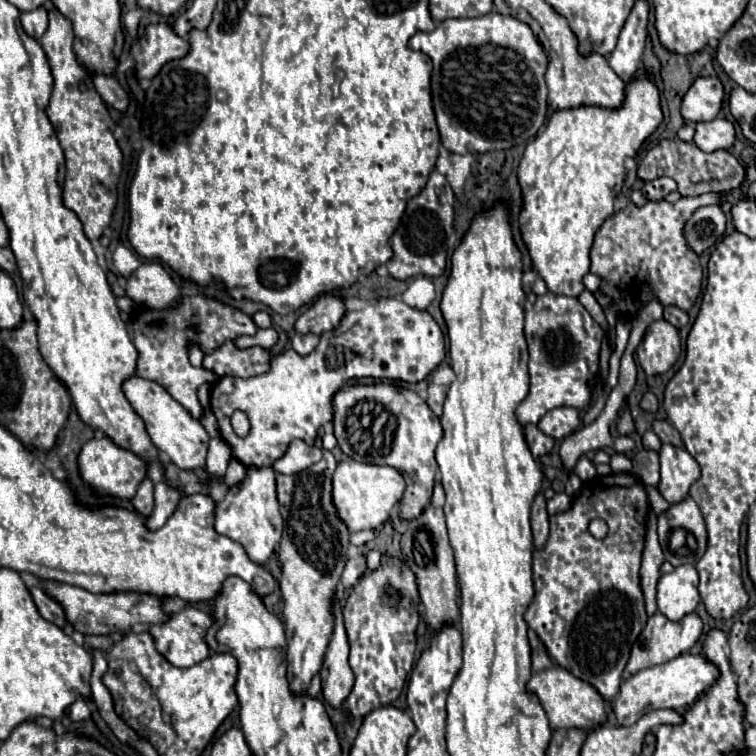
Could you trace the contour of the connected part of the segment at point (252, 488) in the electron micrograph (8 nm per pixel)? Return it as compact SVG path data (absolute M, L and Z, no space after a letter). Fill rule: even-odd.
M248 468L248 474L246 474L244 482L232 486L228 490L224 502L220 502L216 506L214 528L216 528L218 534L228 536L230 540L238 542L246 550L248 558L254 564L264 566L270 560L270 556L274 554L280 540L282 540L282 516L280 516L280 504L278 504L278 498L276 498L276 474L274 474L274 470L272 468Z

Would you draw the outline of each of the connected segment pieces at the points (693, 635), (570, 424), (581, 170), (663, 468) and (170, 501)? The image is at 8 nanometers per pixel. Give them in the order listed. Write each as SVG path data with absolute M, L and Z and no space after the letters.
M656 612L654 616L648 618L644 630L640 632L640 636L638 636L640 642L634 644L634 648L630 652L630 660L626 664L626 670L624 670L622 678L626 680L626 678L634 676L638 670L644 670L644 668L650 668L650 666L656 666L656 664L664 664L664 662L688 652L696 644L696 640L700 638L700 634L702 634L702 620L700 620L700 616L696 612L684 616L678 622L672 622L664 614Z
M560 406L560 408L554 408L554 410L548 410L540 422L538 422L538 428L546 434L546 436L552 436L554 440L562 440L566 436L570 436L580 424L580 418L578 418L578 410L576 408L570 408L570 406Z
M648 74L626 86L624 106L606 110L582 106L554 112L546 128L528 142L518 166L522 210L518 224L534 270L552 294L580 296L582 278L590 270L590 248L600 224L612 216L614 198L622 190L624 160L636 156L642 142L662 122L658 90Z
M662 444L658 454L660 454L658 492L670 504L676 504L688 496L690 484L700 478L700 466L686 452L686 448Z
M158 482L154 486L154 510L146 518L146 528L148 530L158 530L166 524L166 520L174 514L176 506L180 500L180 492L166 482Z

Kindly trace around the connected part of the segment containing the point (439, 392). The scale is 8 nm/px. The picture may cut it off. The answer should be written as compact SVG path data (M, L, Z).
M436 384L428 386L428 406L436 416L442 416L442 406L444 406L444 400L446 400L446 392L448 392L446 386L436 386Z

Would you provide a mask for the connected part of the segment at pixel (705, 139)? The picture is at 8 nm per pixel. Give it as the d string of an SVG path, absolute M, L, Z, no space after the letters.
M716 118L712 122L698 122L696 124L694 144L702 152L716 152L722 148L730 148L732 142L734 142L734 126L728 120Z

